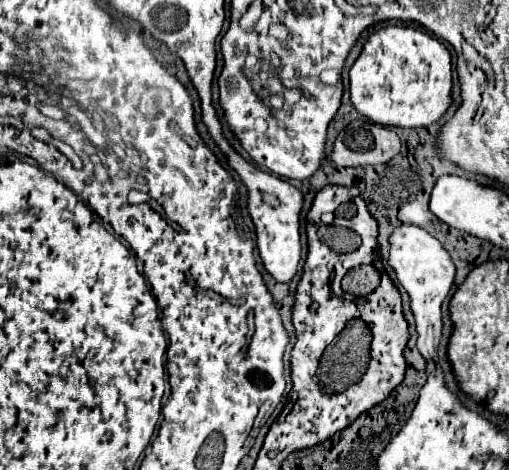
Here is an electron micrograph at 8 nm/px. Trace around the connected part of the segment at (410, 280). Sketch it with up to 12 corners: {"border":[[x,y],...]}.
{"border":[[426,230],[390,236],[390,266],[410,296],[418,350],[442,338],[454,264]]}

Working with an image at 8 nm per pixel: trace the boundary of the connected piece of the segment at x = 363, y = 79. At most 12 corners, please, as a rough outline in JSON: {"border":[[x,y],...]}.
{"border":[[382,28],[350,70],[354,108],[428,128],[452,104],[450,52]]}

